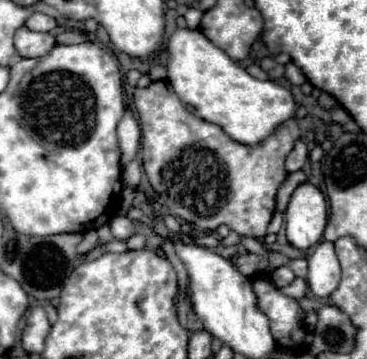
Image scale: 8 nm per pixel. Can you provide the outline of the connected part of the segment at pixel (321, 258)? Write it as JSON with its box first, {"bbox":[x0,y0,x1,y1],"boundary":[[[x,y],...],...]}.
{"bbox":[307,241,339,297],"boundary":[[[321,241],[313,255],[309,257],[309,273],[307,273],[307,285],[313,295],[317,297],[329,297],[331,291],[339,285],[339,261],[335,255],[335,247],[329,241]]]}

